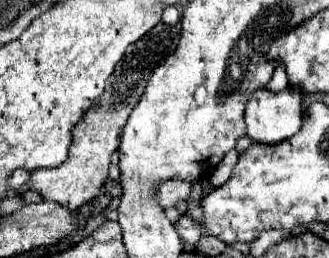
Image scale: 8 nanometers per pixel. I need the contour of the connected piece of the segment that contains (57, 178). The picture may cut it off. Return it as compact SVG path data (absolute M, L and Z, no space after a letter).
M159 22L153 30L149 30L143 38L139 38L135 44L131 44L123 56L123 60L115 66L113 74L107 80L105 92L101 98L87 110L83 120L75 126L73 130L73 144L69 148L67 160L57 166L57 168L47 168L47 170L37 170L31 174L29 184L33 190L41 192L45 200L53 200L61 204L67 210L77 210L81 204L89 202L91 198L97 196L99 188L105 184L109 176L109 164L111 164L111 154L119 148L119 138L121 130L139 102L145 82L151 76L151 72L175 50L179 42L181 26L167 26Z

